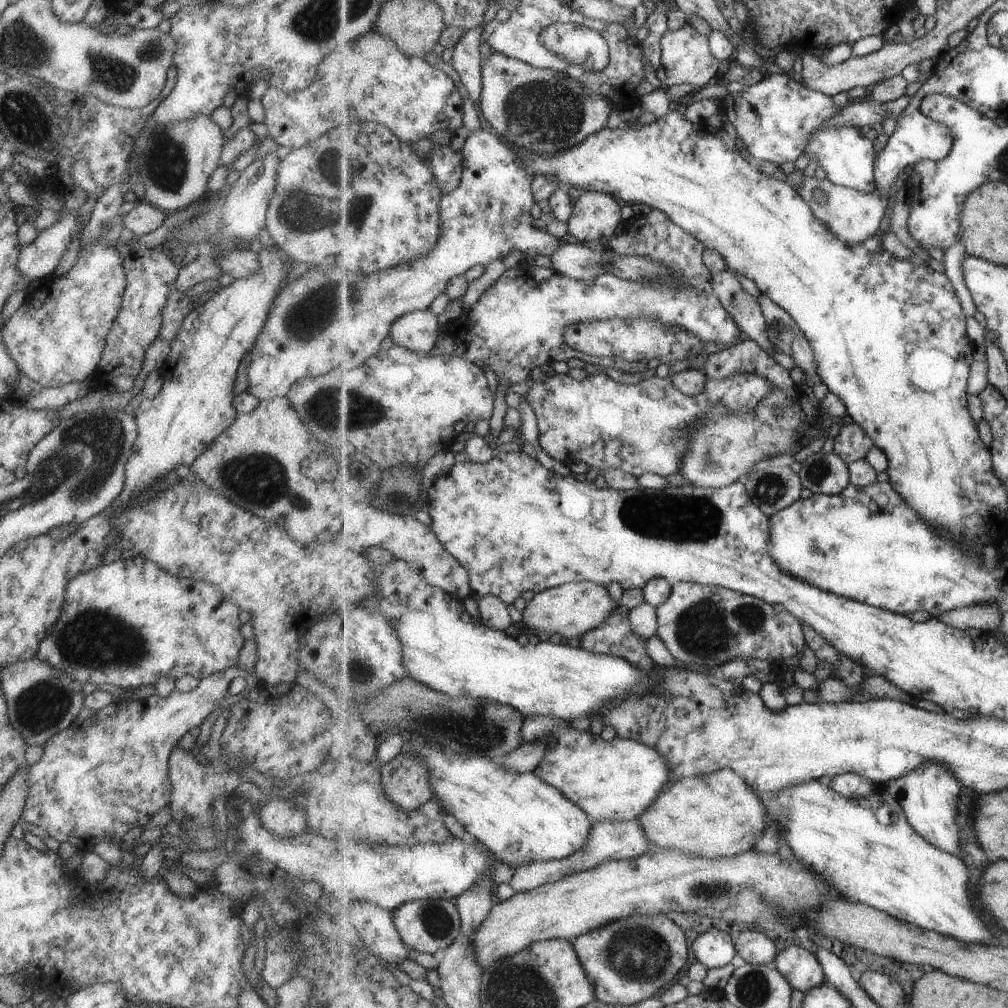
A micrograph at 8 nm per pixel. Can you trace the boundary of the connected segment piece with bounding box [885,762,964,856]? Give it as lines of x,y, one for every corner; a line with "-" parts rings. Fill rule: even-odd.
927,762
919,766
919,770
897,778
885,784
885,792
894,795
904,808
909,822
918,830
927,842
937,846
939,850
946,850
949,854
961,856
961,842
959,842
959,827
957,827
957,808
959,808
959,792
963,785
961,780
943,764

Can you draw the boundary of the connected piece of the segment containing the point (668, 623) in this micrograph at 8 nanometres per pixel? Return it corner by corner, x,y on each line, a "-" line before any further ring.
679,582
672,588
671,598
657,608
659,629
656,635
669,653
685,665
695,664
719,670
725,662
733,658
762,659
779,663
795,656
800,658
808,646
804,625
799,618
787,610
777,612
775,606
757,597
723,587
703,586
691,582

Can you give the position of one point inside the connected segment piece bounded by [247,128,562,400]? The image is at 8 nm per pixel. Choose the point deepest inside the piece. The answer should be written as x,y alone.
320,321

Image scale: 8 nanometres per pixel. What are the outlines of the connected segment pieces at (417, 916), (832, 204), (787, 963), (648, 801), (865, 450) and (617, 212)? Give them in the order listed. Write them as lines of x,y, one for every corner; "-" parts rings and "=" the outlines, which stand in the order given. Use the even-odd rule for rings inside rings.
419,899
407,902
395,910
395,926
410,950
435,954
437,950
446,950
457,941
462,930
462,915
456,902
451,900
=
806,178
796,190
807,200
807,203
811,206
811,211
815,212
815,216
819,220
823,220
847,244
861,244
867,238
876,236
879,226
881,226
881,220
883,220
883,216
887,212
887,204
889,204
889,194
881,194
879,190
875,190
873,193
860,192
848,187
835,185
828,179
-
815,190
825,192
825,196
827,196
825,204
821,204
815,198
=
795,944
778,952
776,968
795,989
808,993
827,982
826,972
817,954
=
543,715
529,716
523,726
523,736
526,742
541,740
543,736
549,738
551,746
534,774
537,774
541,780
545,780
547,784
561,790
571,802
591,814
595,818
594,823
599,820
625,821
638,818
647,808
651,808
651,804
657,800
659,794
663,794
663,786
667,786
667,782
679,780
671,772
667,758
659,754
659,750
627,738
618,737
613,741
607,741
602,738
601,734
592,736
590,731
579,732
565,720
=
853,422
842,425
841,435
834,440
834,453
850,465
866,459
873,446
874,439
859,424
=
598,191
582,192
574,204
573,216
568,221
568,231
580,243
611,238
614,236
617,226
624,222
623,218
621,218
621,208
618,199
615,196
611,196
611,194

